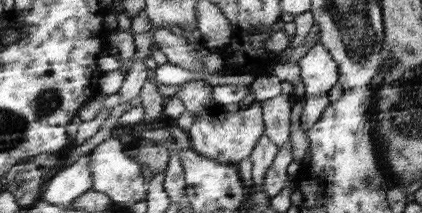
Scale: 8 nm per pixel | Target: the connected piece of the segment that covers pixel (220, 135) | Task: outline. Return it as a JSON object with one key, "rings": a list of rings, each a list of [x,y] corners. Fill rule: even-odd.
{"rings":[[[194,79],[180,85],[175,94],[184,103],[186,112],[194,117],[187,132],[191,148],[200,156],[220,164],[239,163],[251,155],[260,136],[265,133],[261,102],[255,100],[248,108],[238,108],[236,112],[229,113],[213,99],[212,87],[206,80]]]}

